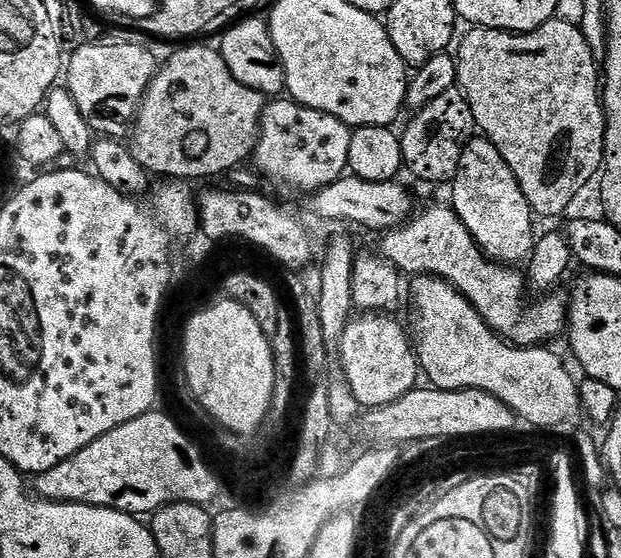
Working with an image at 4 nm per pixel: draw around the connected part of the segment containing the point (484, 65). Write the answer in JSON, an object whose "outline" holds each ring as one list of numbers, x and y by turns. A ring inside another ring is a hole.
{"outline":[[556,18,547,21,543,27,535,29,533,32,500,32,494,28,478,28,476,26,470,27,468,31,469,33,462,38,461,45,459,45,460,40,456,45,458,48,457,52,455,51,455,59,457,62,457,84,471,106,474,125,480,131,482,128,485,131,482,132,484,139,491,141,495,150,499,150,499,154,503,154,503,162,507,162,507,166,511,166,511,174,515,174,515,178,523,190,523,198,527,198,534,213,538,217,557,215,560,217,570,205,571,198,586,185,586,181,594,176,595,171,603,168,605,162,605,106,603,103,603,84,599,79,598,57,594,55,591,47,587,44,587,39,584,38,578,25]]}

